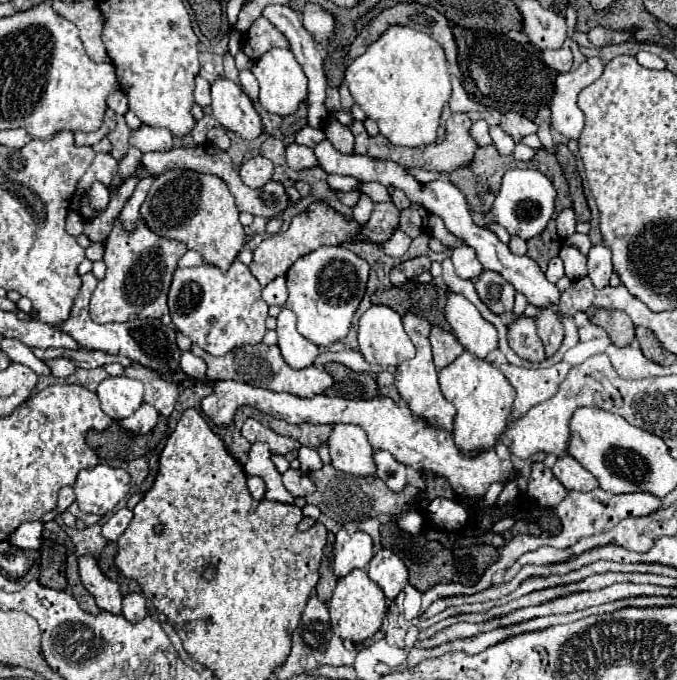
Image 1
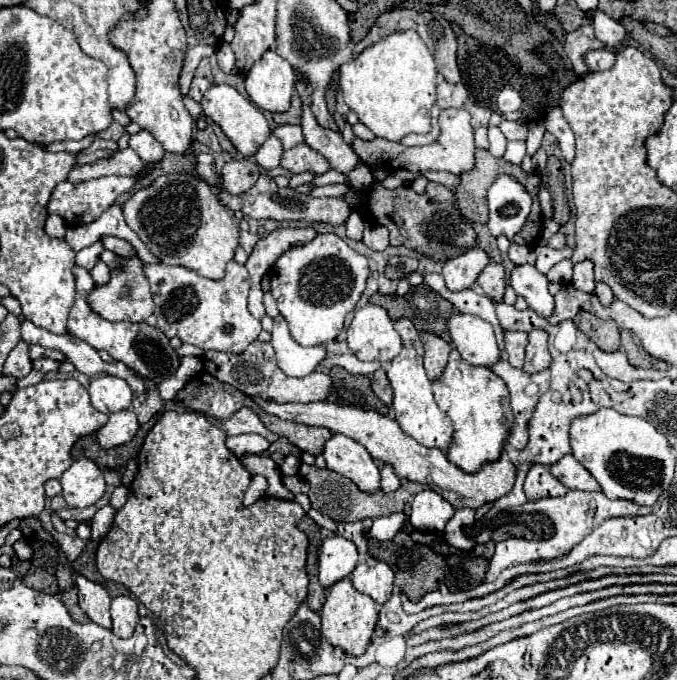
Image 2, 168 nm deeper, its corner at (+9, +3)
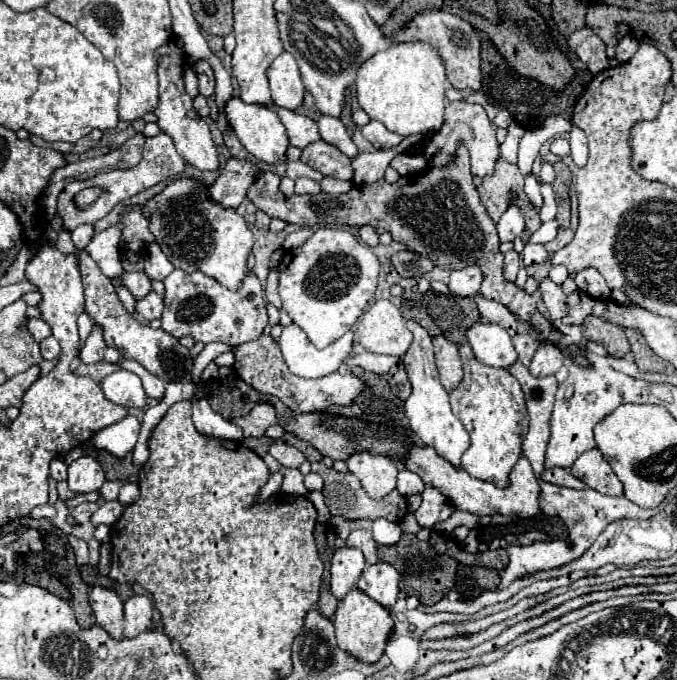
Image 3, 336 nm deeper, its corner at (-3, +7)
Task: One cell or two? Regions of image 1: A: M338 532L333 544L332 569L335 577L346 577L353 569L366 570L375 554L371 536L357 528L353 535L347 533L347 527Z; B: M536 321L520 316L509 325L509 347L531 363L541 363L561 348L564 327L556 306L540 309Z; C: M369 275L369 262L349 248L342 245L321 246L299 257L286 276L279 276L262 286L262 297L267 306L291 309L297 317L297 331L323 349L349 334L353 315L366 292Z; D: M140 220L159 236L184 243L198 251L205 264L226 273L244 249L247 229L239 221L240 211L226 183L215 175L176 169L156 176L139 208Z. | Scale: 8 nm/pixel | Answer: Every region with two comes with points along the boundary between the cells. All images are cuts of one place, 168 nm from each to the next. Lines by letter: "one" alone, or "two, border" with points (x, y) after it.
A: one
B: two, border (536, 321), (536, 334), (542, 343), (545, 354)
C: two, border (286, 276), (287, 295), (284, 301), (285, 305)
D: one

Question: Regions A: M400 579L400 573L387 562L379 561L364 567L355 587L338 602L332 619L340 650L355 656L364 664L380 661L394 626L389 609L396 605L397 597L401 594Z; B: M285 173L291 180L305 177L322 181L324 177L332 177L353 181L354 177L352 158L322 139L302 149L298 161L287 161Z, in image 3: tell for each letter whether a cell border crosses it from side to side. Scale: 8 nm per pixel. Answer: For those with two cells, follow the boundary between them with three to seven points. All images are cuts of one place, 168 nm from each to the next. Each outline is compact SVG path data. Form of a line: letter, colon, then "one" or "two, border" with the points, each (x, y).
A: two, border (355, 587), (372, 598), (388, 609)
B: two, border (299, 159), (312, 167), (325, 176)

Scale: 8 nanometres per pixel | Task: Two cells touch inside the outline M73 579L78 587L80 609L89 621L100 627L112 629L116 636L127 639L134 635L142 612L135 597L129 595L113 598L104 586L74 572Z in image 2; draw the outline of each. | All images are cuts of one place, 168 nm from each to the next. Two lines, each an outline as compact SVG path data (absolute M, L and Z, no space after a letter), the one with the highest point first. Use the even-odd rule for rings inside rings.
M74 572L73 579L78 587L80 609L88 615L89 621L100 627L111 629L111 603L112 597L104 586L89 580L86 576Z
M129 595L117 596L111 603L111 629L116 636L127 639L134 635L142 612L141 606L135 597Z

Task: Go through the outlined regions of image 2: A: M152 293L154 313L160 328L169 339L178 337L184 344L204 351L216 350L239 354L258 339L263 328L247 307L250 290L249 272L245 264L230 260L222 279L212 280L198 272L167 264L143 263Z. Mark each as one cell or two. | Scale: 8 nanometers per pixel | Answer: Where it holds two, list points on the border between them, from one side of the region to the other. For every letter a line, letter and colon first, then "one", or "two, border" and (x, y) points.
A: one

